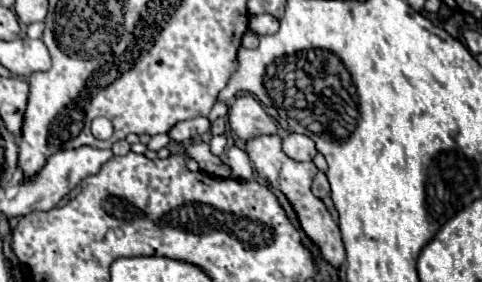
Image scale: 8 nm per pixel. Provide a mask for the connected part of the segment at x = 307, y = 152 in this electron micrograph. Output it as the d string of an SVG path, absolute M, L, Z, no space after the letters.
M288 134L284 140L282 140L282 150L288 158L296 160L296 162L306 162L306 160L312 160L316 156L316 148L314 148L314 142L304 136L304 134Z

